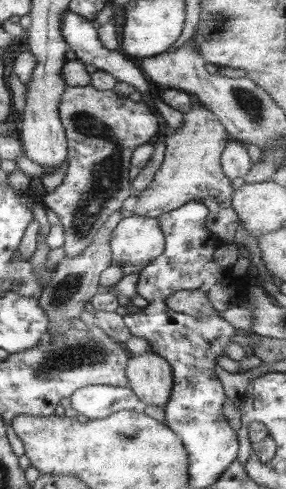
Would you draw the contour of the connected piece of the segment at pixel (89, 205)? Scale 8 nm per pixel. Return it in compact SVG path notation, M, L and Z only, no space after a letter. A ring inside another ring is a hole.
M92 83L88 86L66 87L60 104L61 121L65 125L69 142L69 161L62 184L43 197L42 204L50 208L60 219L66 232L66 249L68 258L76 258L93 245L102 226L110 217L120 211L126 198L134 196L131 184L131 161L134 151L142 145L152 143L159 136L160 124L154 110L143 101L134 102L121 96L114 89L100 90Z

